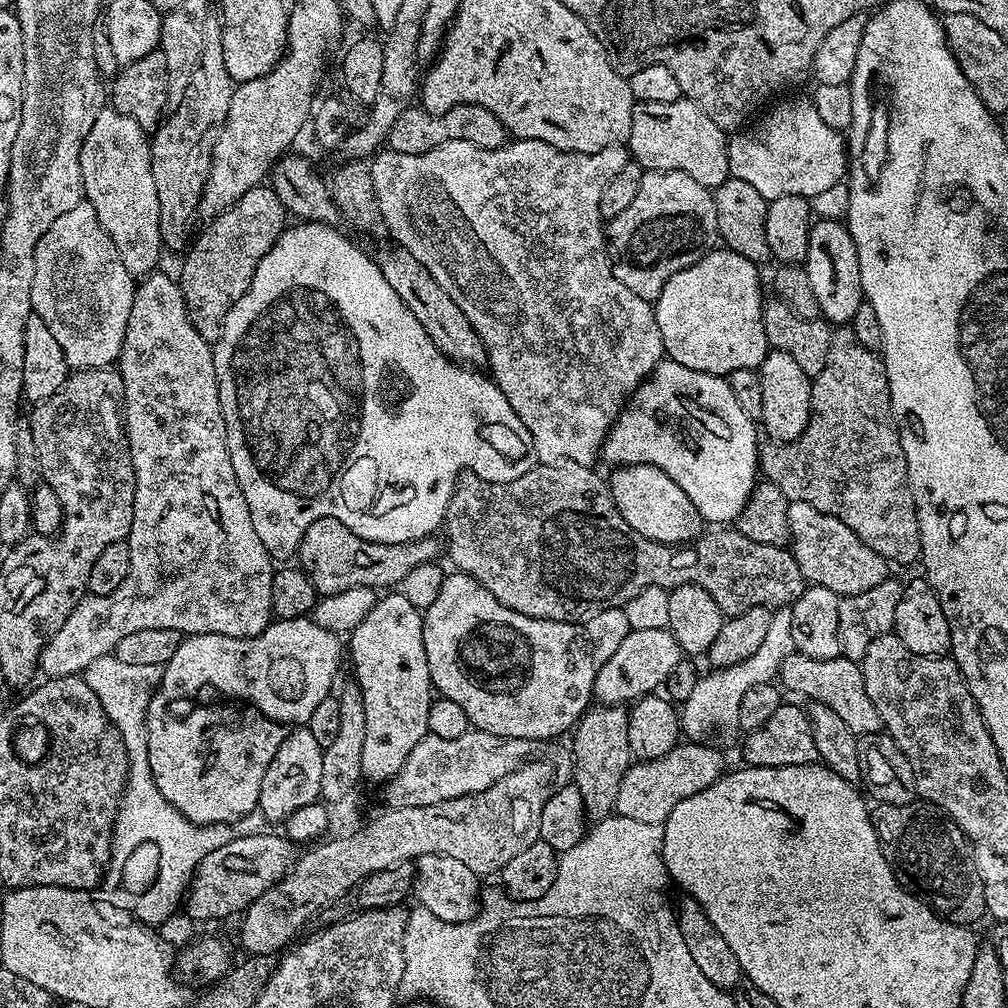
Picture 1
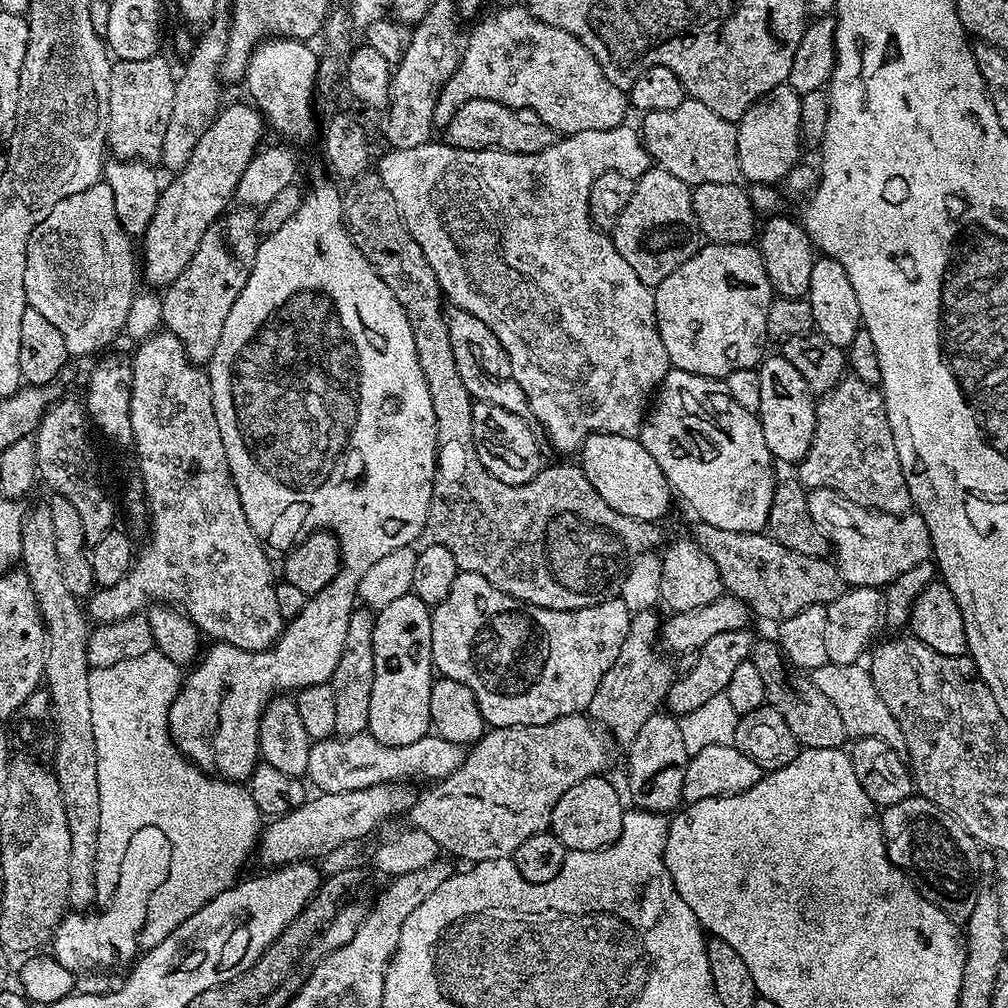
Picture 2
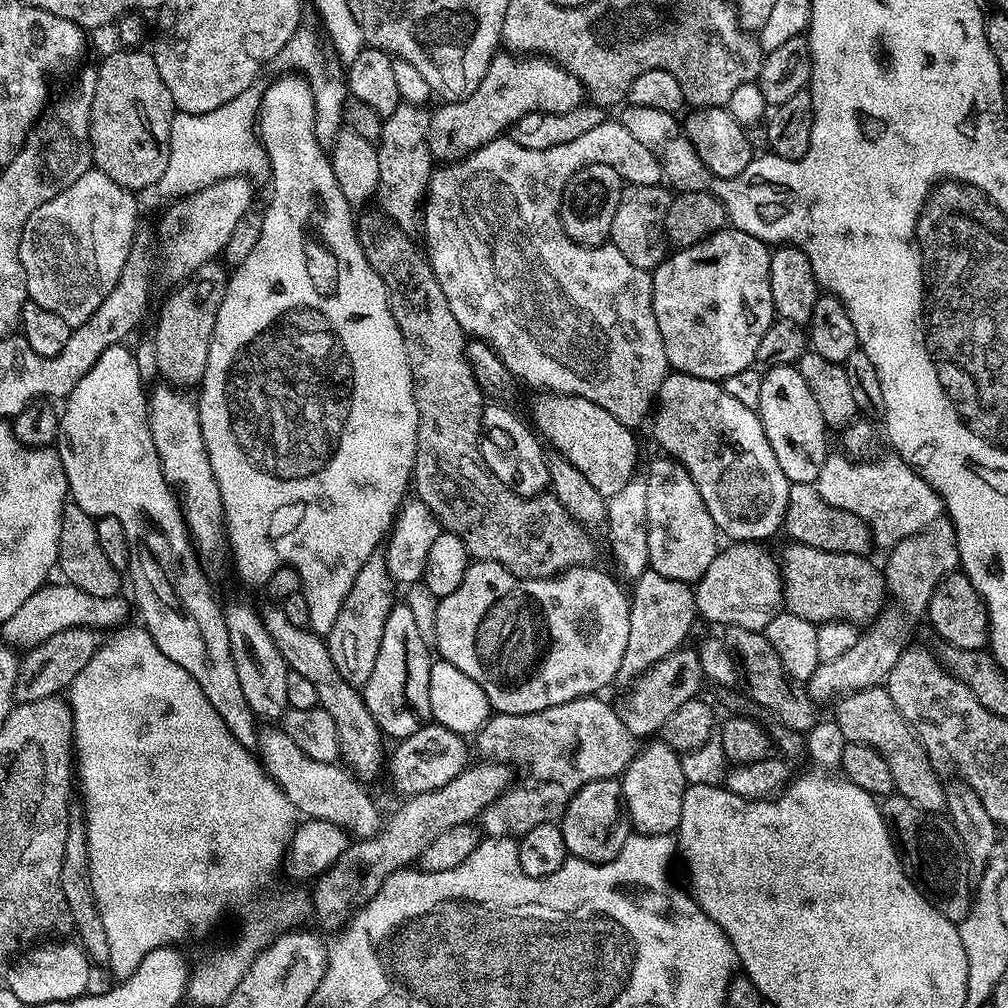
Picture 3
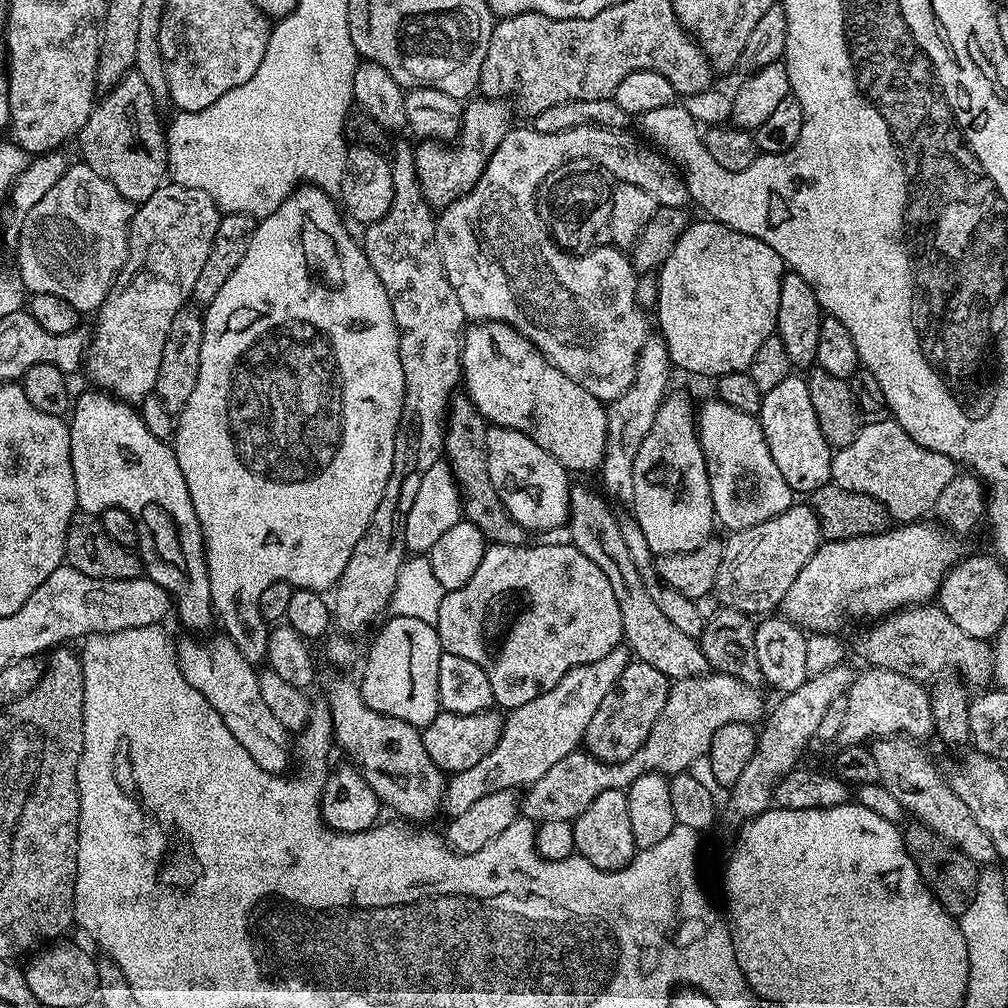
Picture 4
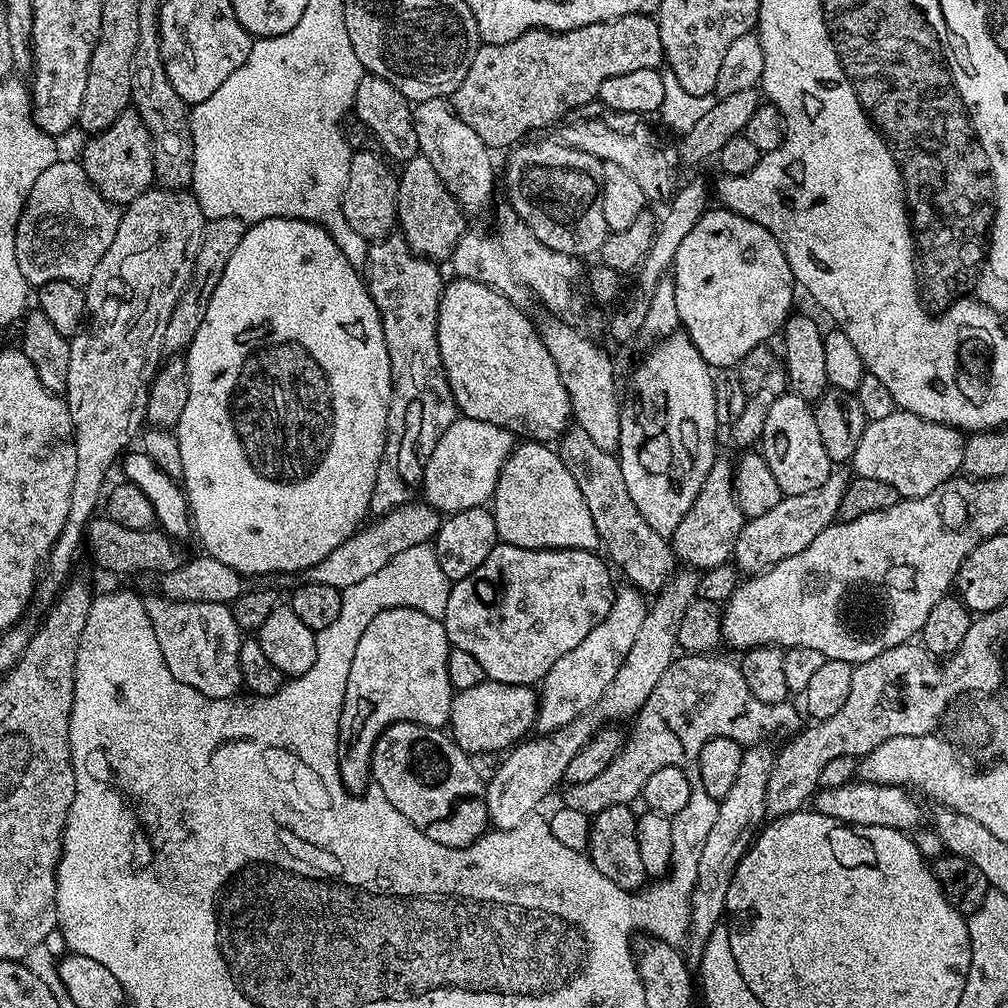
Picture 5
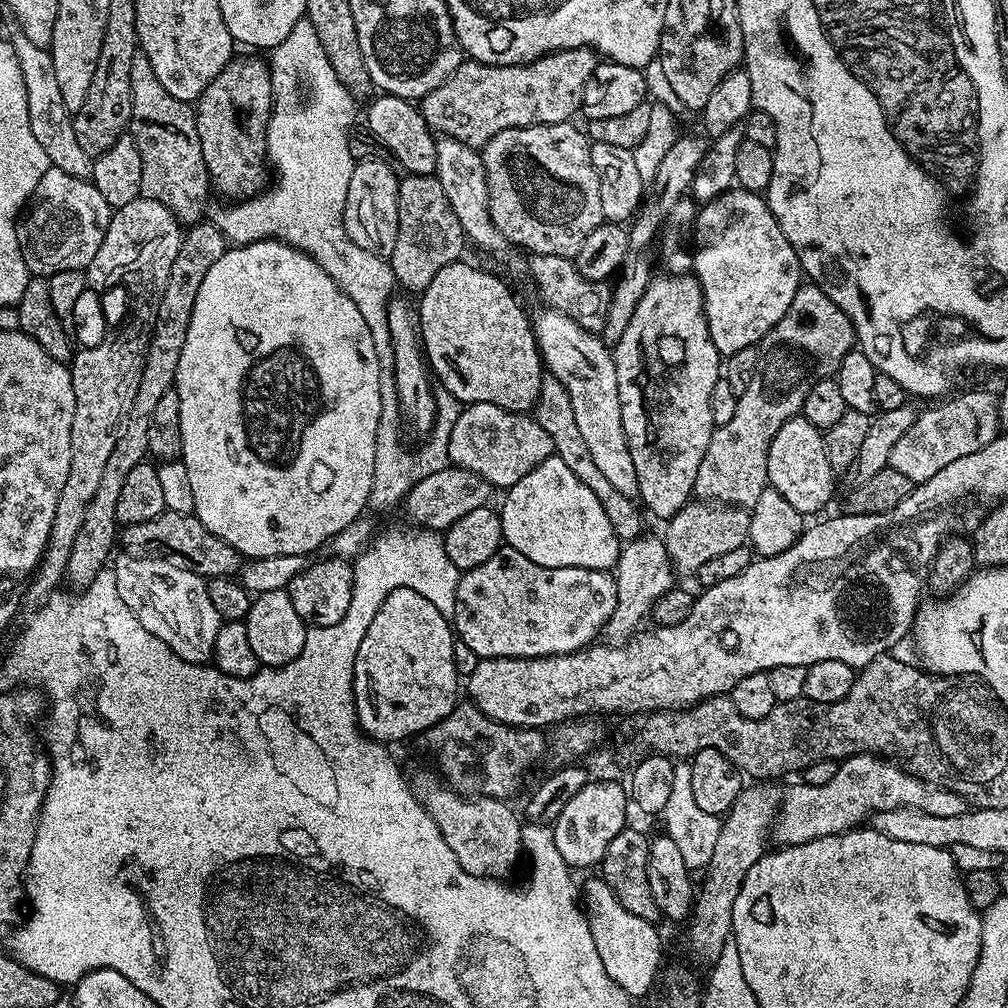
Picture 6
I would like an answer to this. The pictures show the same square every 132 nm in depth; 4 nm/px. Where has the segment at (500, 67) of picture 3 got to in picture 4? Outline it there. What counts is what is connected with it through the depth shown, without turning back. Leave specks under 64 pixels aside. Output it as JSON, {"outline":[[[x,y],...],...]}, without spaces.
{"outline":[[[469,99],[463,105],[464,116],[460,119],[460,135],[455,142],[424,138],[419,141],[420,145],[415,145],[414,166],[418,170],[422,194],[433,210],[447,208],[476,185],[478,178],[482,178],[494,150],[498,150],[502,138],[506,138],[506,134],[514,127],[513,109],[503,99],[476,99]]]}

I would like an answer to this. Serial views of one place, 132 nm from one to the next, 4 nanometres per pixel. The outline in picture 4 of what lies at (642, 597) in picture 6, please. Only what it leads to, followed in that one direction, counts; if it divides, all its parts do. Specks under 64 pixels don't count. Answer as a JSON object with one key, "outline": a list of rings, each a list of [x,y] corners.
{"outline":[[[619,646],[598,662],[570,670],[554,687],[534,698],[534,702],[526,702],[526,706],[511,709],[503,717],[504,729],[498,738],[498,746],[494,746],[494,750],[490,750],[490,754],[486,754],[478,766],[457,772],[447,781],[443,811],[448,811],[449,817],[457,816],[462,814],[462,810],[470,810],[478,798],[486,798],[486,794],[531,786],[535,780],[542,778],[542,774],[546,774],[546,770],[550,770],[550,766],[562,762],[566,754],[577,751],[583,745],[590,718],[594,718],[602,698],[610,694],[629,662],[629,649]]]}

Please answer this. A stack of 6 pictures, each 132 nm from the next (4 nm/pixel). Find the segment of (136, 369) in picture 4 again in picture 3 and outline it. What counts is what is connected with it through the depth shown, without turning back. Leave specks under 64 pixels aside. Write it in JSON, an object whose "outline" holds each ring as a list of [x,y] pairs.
{"outline":[[[231,176],[206,186],[200,192],[181,196],[175,202],[169,203],[172,205],[165,210],[164,217],[160,220],[160,240],[164,243],[164,256],[168,259],[168,276],[172,282],[180,282],[191,277],[198,266],[215,261],[223,253],[226,242],[230,242],[234,226],[242,219],[242,214],[246,214],[246,210],[253,207],[250,181],[248,176]]]}

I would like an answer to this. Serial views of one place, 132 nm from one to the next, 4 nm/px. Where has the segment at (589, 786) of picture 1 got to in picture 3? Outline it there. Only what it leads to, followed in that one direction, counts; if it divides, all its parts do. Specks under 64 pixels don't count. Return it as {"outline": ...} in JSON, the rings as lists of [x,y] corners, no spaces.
{"outline":[[[651,570],[641,574],[630,588],[630,639],[626,642],[626,654],[622,654],[622,666],[618,666],[615,683],[635,685],[649,668],[672,655],[687,641],[684,639],[689,639],[690,622],[697,619],[696,594],[689,585],[667,580]]]}

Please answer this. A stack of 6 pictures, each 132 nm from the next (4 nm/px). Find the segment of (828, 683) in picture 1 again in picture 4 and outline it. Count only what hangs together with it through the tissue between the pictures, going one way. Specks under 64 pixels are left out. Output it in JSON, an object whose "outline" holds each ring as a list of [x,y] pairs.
{"outline":[[[907,735],[885,736],[871,741],[870,747],[874,754],[874,762],[878,765],[880,784],[909,813],[912,812],[917,821],[938,833],[943,840],[949,840],[966,858],[970,858],[977,866],[988,866],[997,859],[994,842],[990,842],[990,834],[978,826],[974,814],[970,814],[970,806],[958,798],[951,783],[938,769],[932,765],[932,760],[924,756],[915,739]]]}

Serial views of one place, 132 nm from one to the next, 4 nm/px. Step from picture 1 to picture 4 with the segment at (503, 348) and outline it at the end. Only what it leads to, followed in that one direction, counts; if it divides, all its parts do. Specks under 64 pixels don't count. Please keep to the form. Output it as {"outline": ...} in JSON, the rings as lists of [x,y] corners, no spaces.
{"outline":[[[596,124],[574,126],[573,128],[558,130],[550,134],[542,134],[531,126],[525,126],[525,128],[520,128],[520,126],[513,127],[512,131],[506,134],[506,138],[502,138],[498,150],[494,150],[494,154],[490,158],[482,178],[478,178],[476,185],[465,196],[460,196],[439,213],[436,225],[436,241],[442,254],[446,278],[450,278],[450,286],[454,286],[454,294],[458,294],[458,302],[462,306],[465,317],[472,322],[497,320],[503,324],[509,324],[511,328],[516,328],[550,363],[558,366],[558,370],[562,370],[562,374],[566,374],[566,378],[570,378],[574,382],[578,382],[578,386],[590,390],[590,394],[594,394],[594,398],[598,398],[601,402],[617,400],[622,394],[626,394],[626,390],[630,390],[630,382],[634,382],[636,377],[636,363],[640,357],[640,351],[646,341],[650,339],[648,320],[644,317],[644,314],[646,314],[645,309],[636,300],[638,273],[633,268],[631,259],[615,246],[593,248],[591,252],[579,254],[561,248],[549,236],[548,229],[545,228],[544,223],[540,220],[540,215],[536,209],[536,191],[540,188],[540,183],[558,166],[567,164],[570,160],[590,160],[593,164],[599,164],[615,181],[641,187],[642,190],[655,198],[657,205],[663,208],[685,207],[689,203],[690,197],[688,188],[684,184],[683,176],[655,147],[649,146],[643,139],[640,139],[641,141],[635,140],[630,133],[631,131],[628,130],[619,132],[609,128],[600,128]]]}

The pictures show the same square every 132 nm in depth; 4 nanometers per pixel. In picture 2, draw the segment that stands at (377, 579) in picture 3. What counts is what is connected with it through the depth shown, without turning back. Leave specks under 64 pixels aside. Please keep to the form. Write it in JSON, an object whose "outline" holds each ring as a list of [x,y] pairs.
{"outline":[[[356,606],[346,616],[346,646],[342,646],[342,658],[334,666],[331,686],[334,690],[335,735],[353,736],[367,732],[370,718],[370,694],[374,691],[374,626],[375,615],[367,607]]]}

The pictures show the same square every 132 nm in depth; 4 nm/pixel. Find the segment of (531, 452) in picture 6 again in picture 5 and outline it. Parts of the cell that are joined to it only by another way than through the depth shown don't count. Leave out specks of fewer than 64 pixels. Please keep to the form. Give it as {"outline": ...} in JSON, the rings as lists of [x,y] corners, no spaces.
{"outline":[[[460,416],[450,426],[446,426],[446,434],[438,438],[438,446],[434,446],[434,454],[430,454],[426,462],[423,499],[441,514],[487,505],[495,497],[502,466],[517,443],[517,437],[502,426]]]}

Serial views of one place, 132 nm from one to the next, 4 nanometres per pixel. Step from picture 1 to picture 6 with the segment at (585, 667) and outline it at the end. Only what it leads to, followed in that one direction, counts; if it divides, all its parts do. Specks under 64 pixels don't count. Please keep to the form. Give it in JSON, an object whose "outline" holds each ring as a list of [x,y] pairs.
{"outline":[[[502,546],[482,566],[474,566],[469,572],[461,575],[458,582],[458,598],[454,606],[454,632],[458,640],[465,643],[479,656],[479,659],[486,658],[542,658],[543,656],[561,656],[570,652],[579,652],[580,649],[589,647],[603,633],[608,625],[608,619],[614,614],[614,608],[618,606],[618,586],[616,577],[611,571],[599,572],[598,570],[586,570],[585,568],[551,568],[550,566],[538,566],[538,562],[530,562],[526,554],[518,554],[518,550]]]}

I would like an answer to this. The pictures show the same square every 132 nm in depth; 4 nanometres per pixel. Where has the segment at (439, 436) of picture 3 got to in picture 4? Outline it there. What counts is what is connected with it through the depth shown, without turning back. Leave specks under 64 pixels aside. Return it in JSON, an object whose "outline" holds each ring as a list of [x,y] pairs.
{"outline":[[[456,394],[448,405],[444,426],[444,450],[446,463],[452,469],[452,476],[460,486],[463,515],[482,530],[485,541],[494,544],[523,544],[526,533],[518,522],[508,517],[494,486],[490,482],[488,469],[488,429],[490,425],[483,414],[474,406],[467,394]]]}

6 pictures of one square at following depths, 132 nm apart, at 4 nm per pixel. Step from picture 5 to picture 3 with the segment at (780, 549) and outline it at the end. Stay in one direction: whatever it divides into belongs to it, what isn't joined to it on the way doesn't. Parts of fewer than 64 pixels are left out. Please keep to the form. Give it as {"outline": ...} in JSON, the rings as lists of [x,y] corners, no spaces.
{"outline":[[[732,542],[729,548],[721,547],[714,562],[710,562],[706,574],[695,581],[696,614],[709,625],[724,624],[728,628],[745,628],[755,632],[763,630],[784,608],[784,580],[780,577],[780,566],[775,555],[768,556],[765,545],[760,542]]]}

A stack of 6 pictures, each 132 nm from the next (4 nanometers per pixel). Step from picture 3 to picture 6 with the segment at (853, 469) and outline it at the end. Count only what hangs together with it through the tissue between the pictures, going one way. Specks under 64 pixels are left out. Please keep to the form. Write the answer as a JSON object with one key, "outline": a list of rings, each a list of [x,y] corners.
{"outline":[[[963,392],[937,403],[940,404],[937,408],[917,415],[914,426],[894,442],[894,450],[890,450],[888,459],[889,468],[898,470],[898,474],[906,474],[913,485],[921,484],[934,478],[938,470],[950,466],[950,462],[966,458],[966,454],[974,454],[974,450],[982,450],[982,446],[996,437],[1001,429],[997,397],[988,392]]]}

